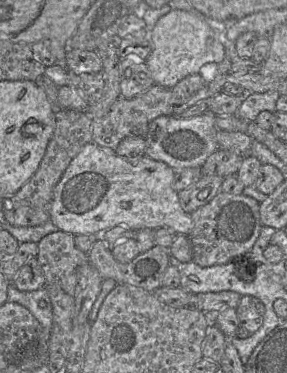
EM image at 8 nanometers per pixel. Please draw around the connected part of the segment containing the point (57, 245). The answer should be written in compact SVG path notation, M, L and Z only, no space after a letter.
M58 230L46 235L37 245L36 259L46 284L57 284L74 296L78 283L77 269L89 262L88 254L76 246L75 235Z

